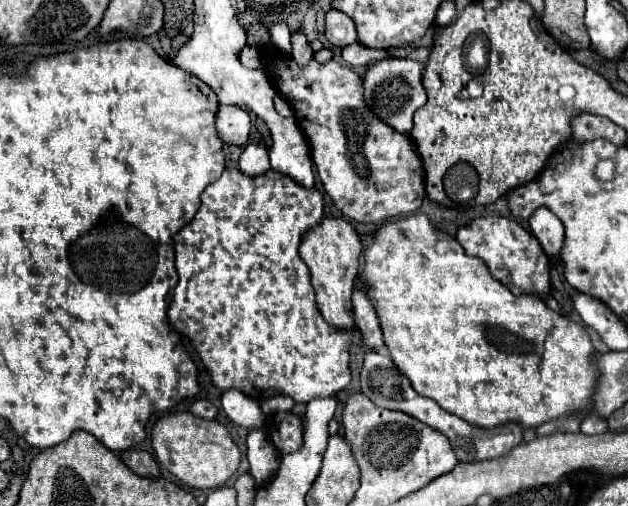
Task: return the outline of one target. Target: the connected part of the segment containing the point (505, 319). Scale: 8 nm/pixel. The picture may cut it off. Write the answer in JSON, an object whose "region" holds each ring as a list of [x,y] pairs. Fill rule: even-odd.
{"region":[[[414,214],[414,216],[408,216],[408,218],[400,218],[396,222],[384,222],[374,232],[372,244],[364,252],[364,268],[358,274],[358,278],[362,280],[362,286],[366,286],[364,288],[366,296],[370,298],[370,302],[372,302],[376,314],[378,314],[380,328],[382,328],[382,334],[384,334],[384,342],[386,342],[386,348],[390,350],[390,358],[392,358],[394,366],[410,380],[414,390],[420,396],[426,396],[426,398],[434,400],[446,412],[466,420],[468,424],[478,424],[482,428],[494,428],[494,426],[504,424],[504,422],[518,422],[524,428],[536,428],[546,420],[554,420],[554,418],[568,416],[568,414],[574,414],[578,410],[590,408],[592,406],[592,402],[590,402],[592,400],[592,390],[594,390],[594,384],[596,384],[598,370],[596,370],[596,366],[592,366],[588,362],[590,354],[594,352],[594,346],[590,342],[590,336],[588,336],[586,328],[568,320],[566,316],[556,314],[542,300],[538,300],[534,296],[514,296],[506,286],[502,286],[498,280],[492,278],[492,274],[488,272],[486,264],[480,258],[468,256],[458,240],[454,240],[452,236],[446,236],[446,234],[436,240],[434,232],[440,232],[440,230],[436,230],[432,226],[432,222],[426,214]],[[436,244],[442,244],[440,252],[436,252]]]}

